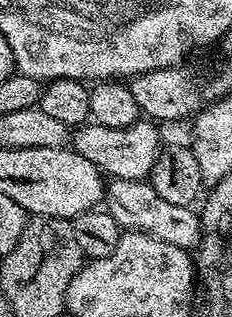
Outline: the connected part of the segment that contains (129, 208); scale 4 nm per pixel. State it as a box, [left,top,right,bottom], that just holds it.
[105,178,203,249]

